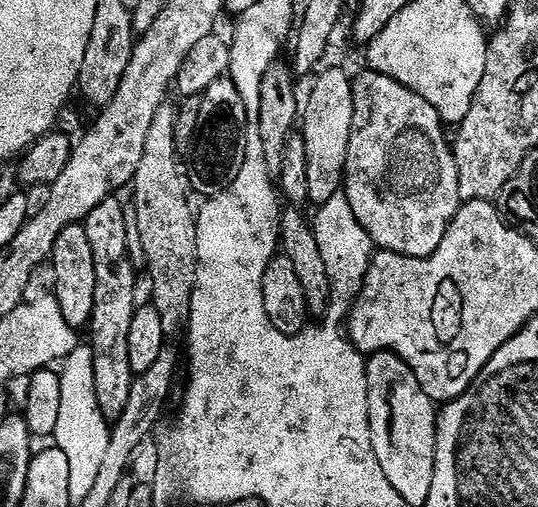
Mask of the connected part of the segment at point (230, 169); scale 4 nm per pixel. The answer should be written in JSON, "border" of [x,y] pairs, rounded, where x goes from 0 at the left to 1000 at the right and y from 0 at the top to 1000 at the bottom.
{"border":[[[424,152],[400,160],[400,168],[372,189],[372,199],[368,250],[349,300],[359,331],[351,345],[348,337],[348,361],[374,389],[394,389],[437,359],[441,335],[448,329],[455,306],[455,209],[452,191],[444,191],[444,176],[437,176]]]}

